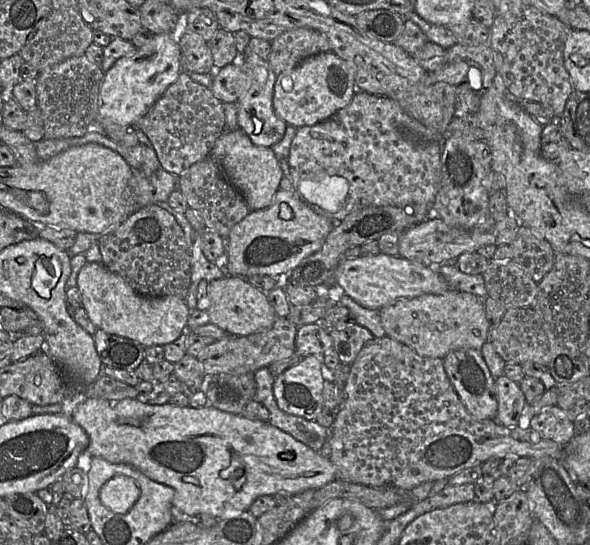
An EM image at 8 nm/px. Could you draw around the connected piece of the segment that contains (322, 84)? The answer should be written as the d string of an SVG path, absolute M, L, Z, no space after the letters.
M323 52L309 57L296 67L277 75L273 108L287 125L312 126L322 122L350 104L357 88L349 64L333 52Z

